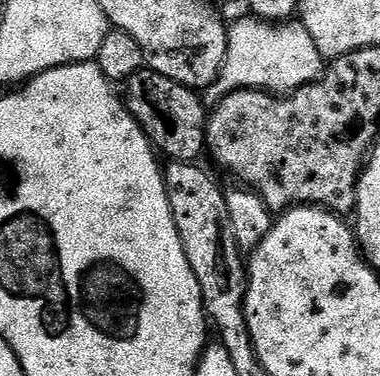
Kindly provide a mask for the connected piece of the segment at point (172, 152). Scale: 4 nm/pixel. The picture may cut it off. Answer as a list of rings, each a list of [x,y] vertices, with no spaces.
[[[146,66],[125,82],[125,88],[125,103],[131,116],[141,125],[152,145],[164,157],[168,156],[168,161],[195,162],[200,159],[199,155],[204,155],[209,108],[206,108],[208,105],[204,97],[196,89],[173,82],[173,78],[165,78],[165,74],[157,74]]]

